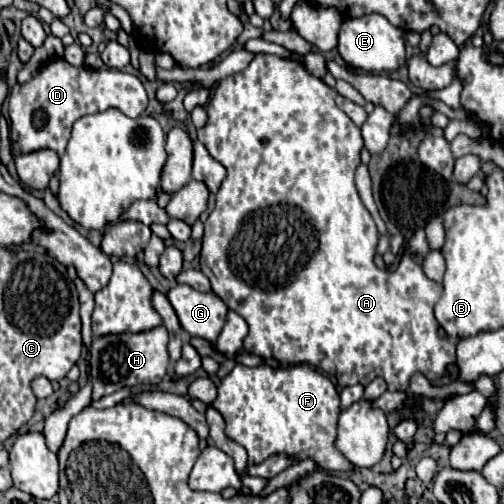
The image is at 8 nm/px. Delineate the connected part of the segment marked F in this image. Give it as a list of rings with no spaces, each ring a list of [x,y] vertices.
[[[302,363],[284,369],[272,369],[268,365],[246,367],[236,365],[218,385],[218,397],[212,407],[226,421],[226,435],[240,443],[248,451],[248,465],[260,463],[270,455],[284,453],[294,461],[312,459],[320,463],[322,471],[354,471],[356,467],[336,449],[336,419],[340,415],[340,395],[330,377],[316,371],[314,367]]]

